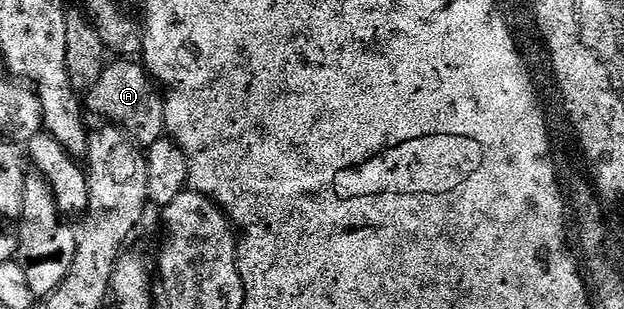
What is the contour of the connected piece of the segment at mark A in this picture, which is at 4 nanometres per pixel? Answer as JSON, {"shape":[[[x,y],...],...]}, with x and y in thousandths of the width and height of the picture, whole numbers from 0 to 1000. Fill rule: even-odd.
{"shape":[[[207,184],[176,201],[155,272],[141,298],[139,317],[144,375],[163,372],[168,382],[163,388],[186,405],[228,479],[237,482],[248,456],[266,447],[264,311],[224,201]]]}

